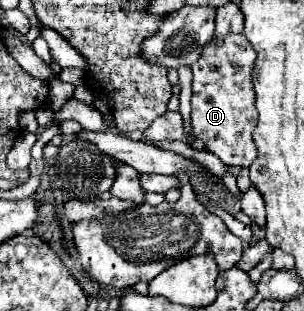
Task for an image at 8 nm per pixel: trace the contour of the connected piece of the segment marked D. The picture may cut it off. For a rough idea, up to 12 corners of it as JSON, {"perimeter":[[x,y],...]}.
{"perimeter":[[211,39],[191,65],[191,127],[225,165],[259,151],[255,49]]}

